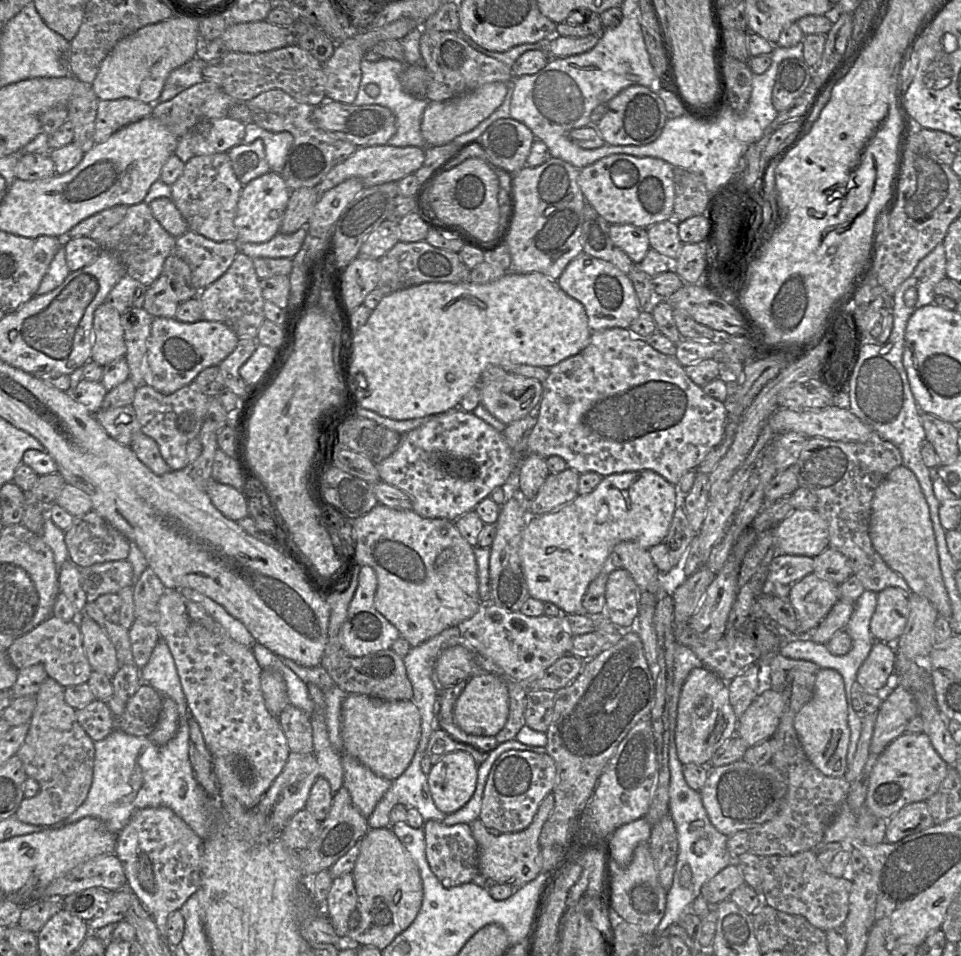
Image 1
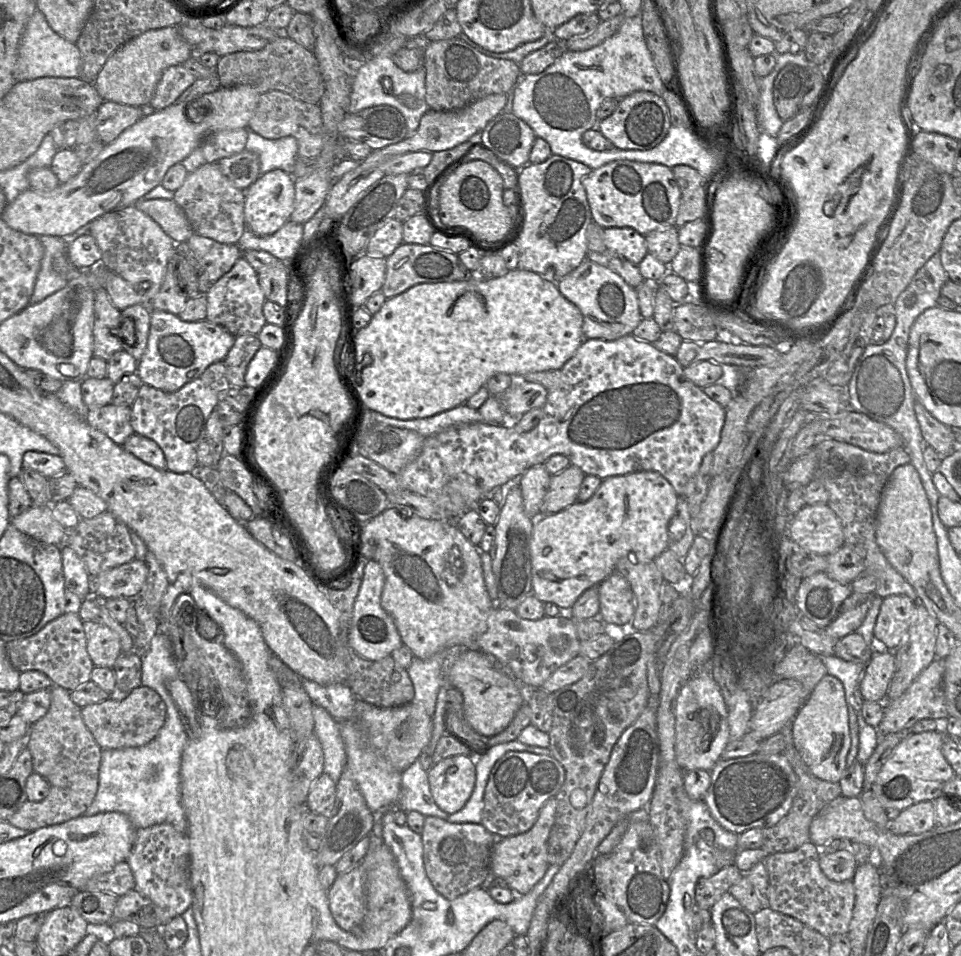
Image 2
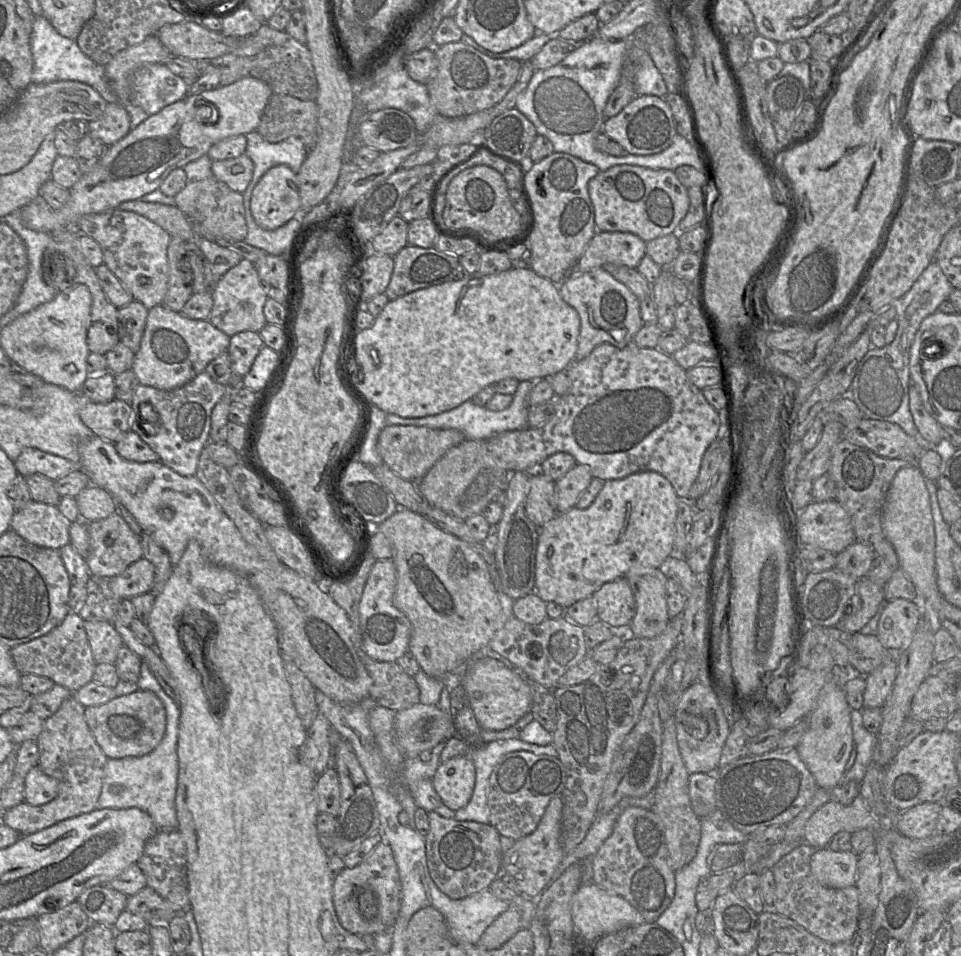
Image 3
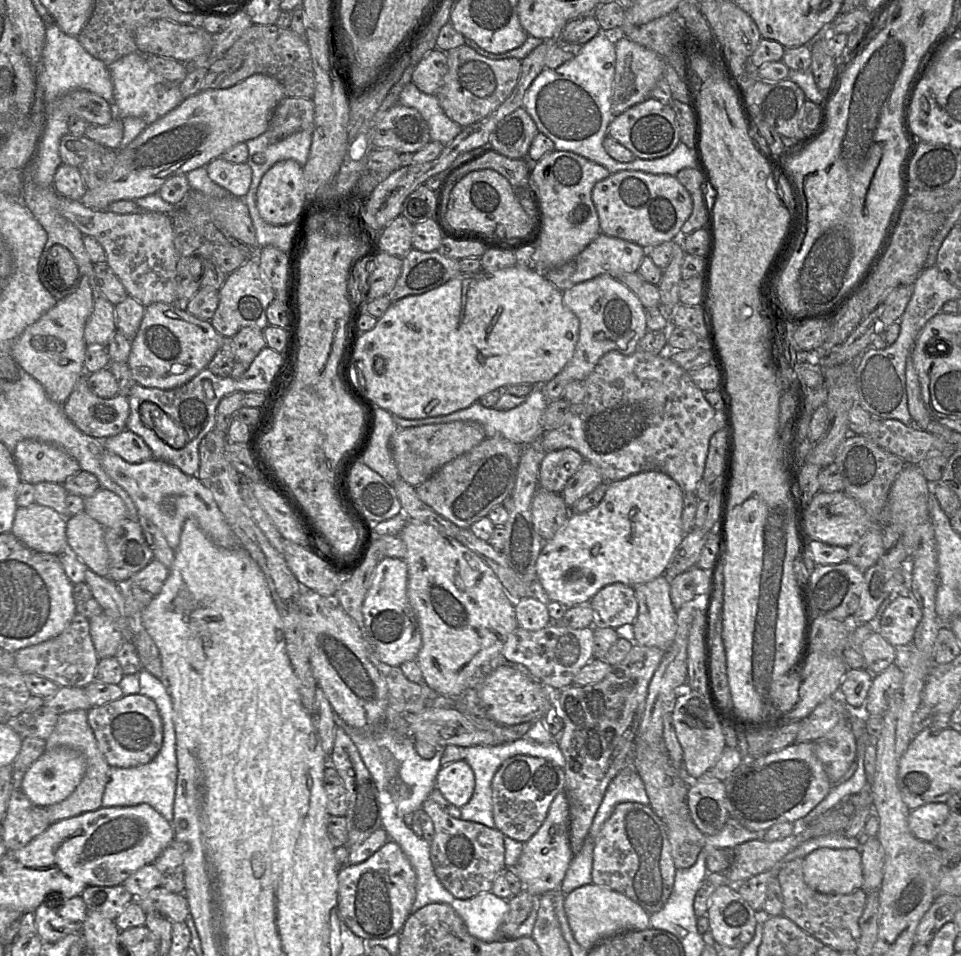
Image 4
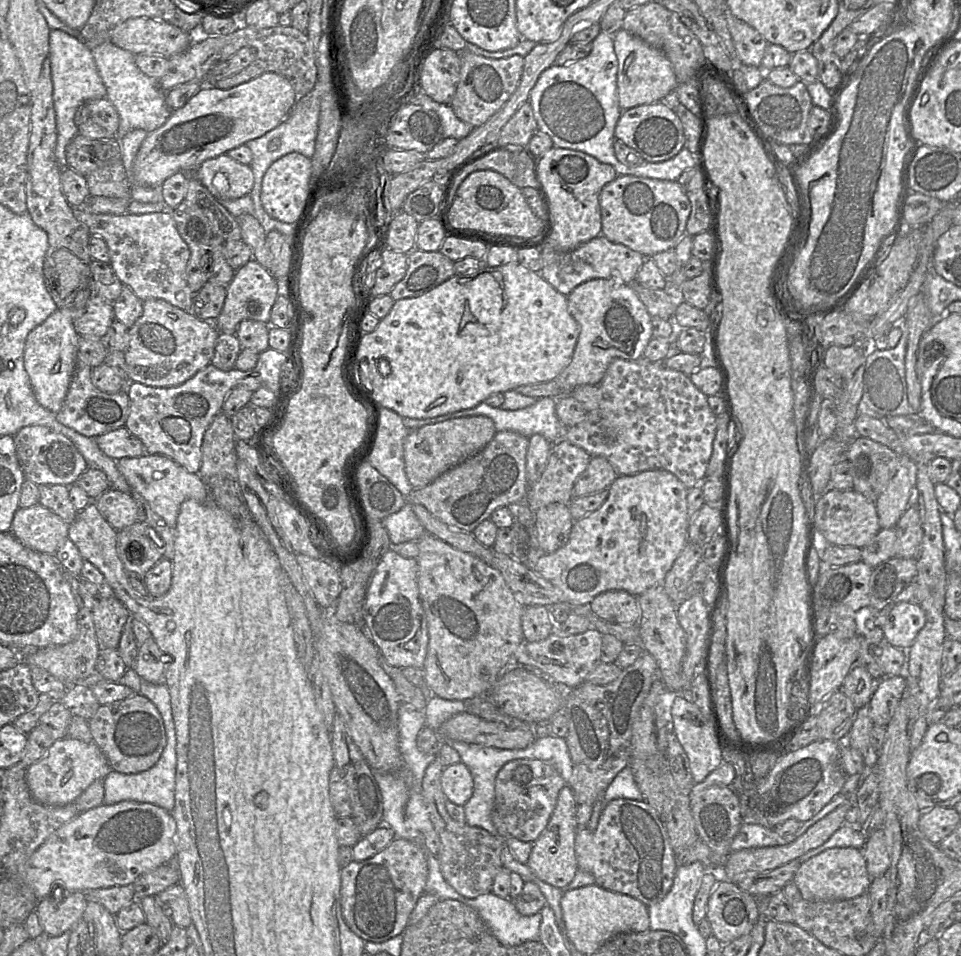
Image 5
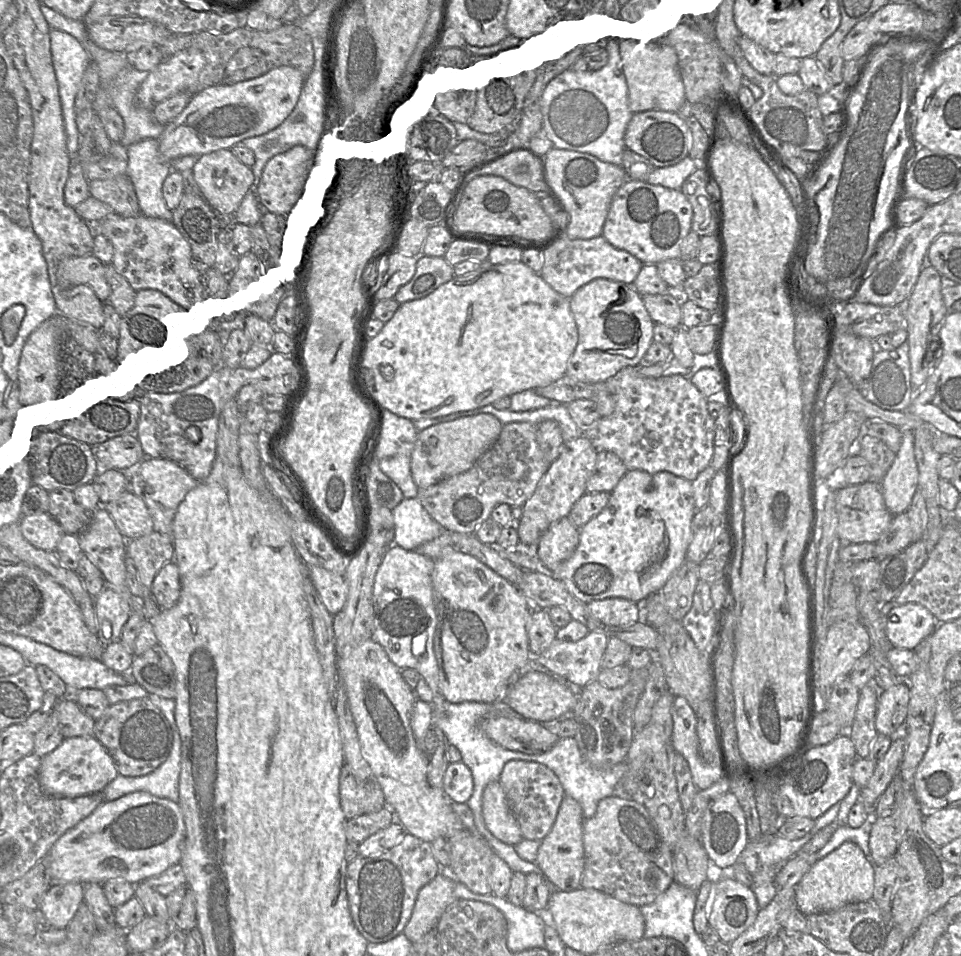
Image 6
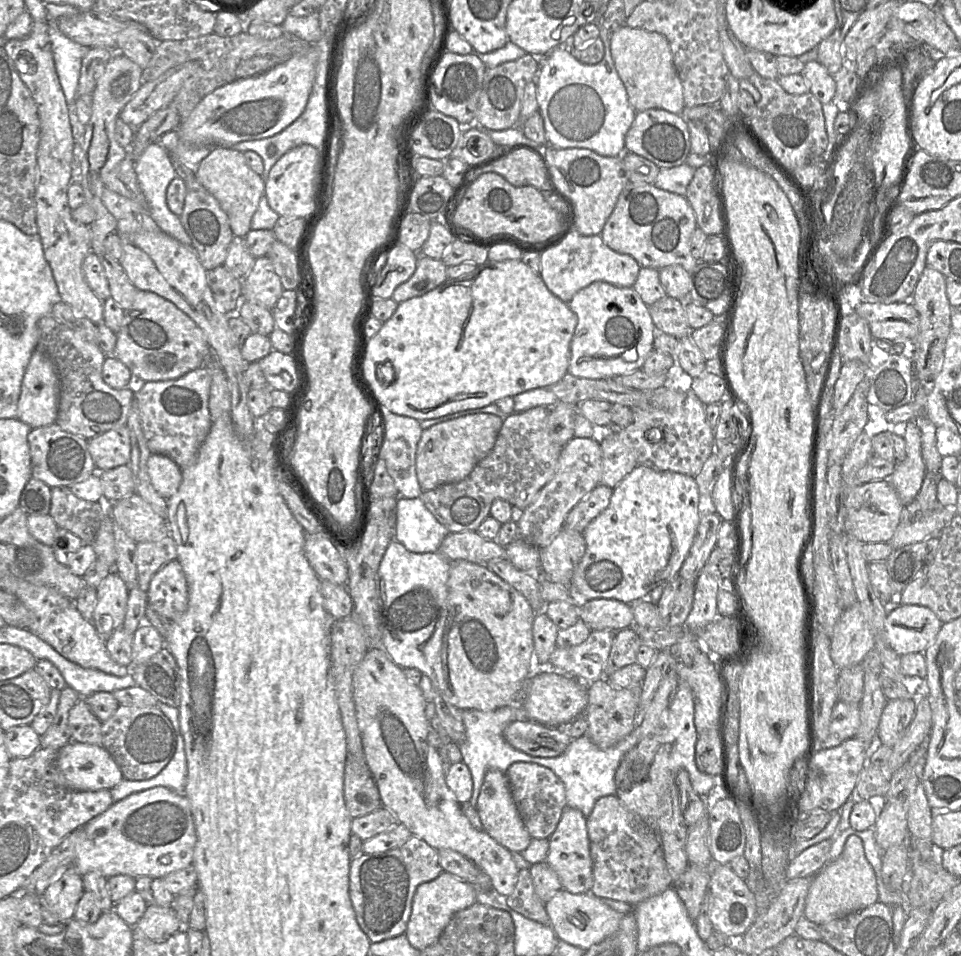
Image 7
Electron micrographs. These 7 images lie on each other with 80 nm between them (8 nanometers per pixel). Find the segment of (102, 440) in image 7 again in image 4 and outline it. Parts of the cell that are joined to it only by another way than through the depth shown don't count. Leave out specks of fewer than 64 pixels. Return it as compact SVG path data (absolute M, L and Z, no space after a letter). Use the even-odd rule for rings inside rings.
M128 429L103 440L103 447L128 463L141 463L153 458L151 449L143 439Z

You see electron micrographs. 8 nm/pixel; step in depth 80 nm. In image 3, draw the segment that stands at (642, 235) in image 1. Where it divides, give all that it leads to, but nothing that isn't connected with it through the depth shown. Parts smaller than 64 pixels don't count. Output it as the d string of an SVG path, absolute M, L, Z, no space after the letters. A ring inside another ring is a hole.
M597 231L570 274L581 274L607 263L636 268L646 255L646 242L630 232Z

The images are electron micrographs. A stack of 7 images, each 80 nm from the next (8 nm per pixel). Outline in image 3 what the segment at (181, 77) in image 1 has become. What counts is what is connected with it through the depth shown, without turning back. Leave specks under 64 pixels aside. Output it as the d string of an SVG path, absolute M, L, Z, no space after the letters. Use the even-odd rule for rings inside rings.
M145 63L131 75L130 105L153 115L187 95L189 84L165 64Z

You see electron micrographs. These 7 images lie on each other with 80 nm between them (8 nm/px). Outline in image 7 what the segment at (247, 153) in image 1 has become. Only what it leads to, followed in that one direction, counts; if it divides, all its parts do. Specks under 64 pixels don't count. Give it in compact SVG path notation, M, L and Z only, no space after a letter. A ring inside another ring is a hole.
M214 147L200 162L195 177L217 199L227 214L234 236L245 237L251 230L253 215L264 195L265 182L248 166L243 153L224 147Z

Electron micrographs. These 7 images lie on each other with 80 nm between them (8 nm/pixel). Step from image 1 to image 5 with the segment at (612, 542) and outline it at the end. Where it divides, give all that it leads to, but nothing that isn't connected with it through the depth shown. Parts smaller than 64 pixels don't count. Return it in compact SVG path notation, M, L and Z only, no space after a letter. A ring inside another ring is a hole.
M663 469L647 470L633 475L618 476L609 486L608 496L603 504L597 510L587 514L581 519L574 520L568 541L555 552L542 553L535 565L533 565L533 570L559 588L566 597L566 600L571 604L590 604L598 594L608 590L625 590L635 596L639 596L649 588L663 584L667 572L688 542L690 518L687 508L687 493L688 488L685 484L674 474Z

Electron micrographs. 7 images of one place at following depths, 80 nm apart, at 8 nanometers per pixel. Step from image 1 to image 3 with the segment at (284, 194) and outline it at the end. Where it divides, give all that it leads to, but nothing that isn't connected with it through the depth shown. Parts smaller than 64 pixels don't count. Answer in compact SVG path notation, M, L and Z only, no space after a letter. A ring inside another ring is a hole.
M285 164L270 168L253 189L250 209L258 226L275 230L302 212L297 173Z

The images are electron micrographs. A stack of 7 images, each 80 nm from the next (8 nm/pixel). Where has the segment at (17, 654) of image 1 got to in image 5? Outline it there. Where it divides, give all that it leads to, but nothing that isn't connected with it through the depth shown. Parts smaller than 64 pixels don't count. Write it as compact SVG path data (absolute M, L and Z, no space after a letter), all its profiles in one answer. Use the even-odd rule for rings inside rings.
M80 609L77 617L78 622L78 632L74 640L63 645L54 645L37 648L27 653L24 660L20 656L20 660L25 661L31 668L39 667L46 670L52 676L63 682L66 686L75 685L82 680L88 678L91 674L96 671L96 662L98 660L100 649L96 639L96 633L93 622L93 613L90 609Z

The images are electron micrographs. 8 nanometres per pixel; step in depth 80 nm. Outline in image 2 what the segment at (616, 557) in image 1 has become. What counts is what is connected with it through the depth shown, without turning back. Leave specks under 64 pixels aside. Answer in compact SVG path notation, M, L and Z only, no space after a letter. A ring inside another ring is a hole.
M627 556L622 557L616 563L615 570L622 574L629 582L636 599L636 611L632 625L637 631L645 631L654 627L659 620L661 608L660 589L665 579L655 564L654 560L649 562L631 561Z

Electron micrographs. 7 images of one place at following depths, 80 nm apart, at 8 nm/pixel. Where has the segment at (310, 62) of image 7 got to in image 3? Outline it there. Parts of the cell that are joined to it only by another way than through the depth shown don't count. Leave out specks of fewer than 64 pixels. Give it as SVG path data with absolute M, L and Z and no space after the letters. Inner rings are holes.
M244 77L228 86L218 86L211 91L186 95L158 113L150 115L121 140L108 146L98 164L90 172L83 174L81 179L69 189L70 198L64 207L53 209L46 201L38 197L18 211L21 221L32 230L49 233L74 228L78 219L84 215L113 210L122 202L140 199L159 189L172 170L183 168L189 162L207 155L209 149L219 141L257 131L263 111L272 94L273 91L267 83L254 77Z

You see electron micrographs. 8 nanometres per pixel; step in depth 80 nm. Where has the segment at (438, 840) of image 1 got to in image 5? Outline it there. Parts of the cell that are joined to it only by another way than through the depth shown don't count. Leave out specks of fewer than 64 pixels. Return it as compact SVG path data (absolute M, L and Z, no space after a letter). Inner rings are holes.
M439 756L428 766L422 781L422 795L429 817L437 831L441 848L437 856L444 879L459 894L466 898L475 898L492 892L494 877L502 865L501 843L486 830L459 823L446 811L446 800L441 787L441 775L444 770Z

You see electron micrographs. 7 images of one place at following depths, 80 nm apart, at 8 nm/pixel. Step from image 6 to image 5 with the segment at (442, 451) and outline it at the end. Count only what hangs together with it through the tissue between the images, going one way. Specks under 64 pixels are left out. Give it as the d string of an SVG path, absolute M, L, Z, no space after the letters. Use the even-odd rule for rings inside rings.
M467 416L410 430L404 441L407 478L414 488L430 484L441 474L481 451L495 436L494 422L487 416Z

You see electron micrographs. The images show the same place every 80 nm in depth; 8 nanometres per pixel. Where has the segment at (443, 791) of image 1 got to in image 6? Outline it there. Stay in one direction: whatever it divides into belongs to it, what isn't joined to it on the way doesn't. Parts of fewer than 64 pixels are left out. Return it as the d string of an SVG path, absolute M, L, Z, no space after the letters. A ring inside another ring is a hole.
M463 762L450 763L445 772L443 790L452 802L467 804L474 792L471 770Z

